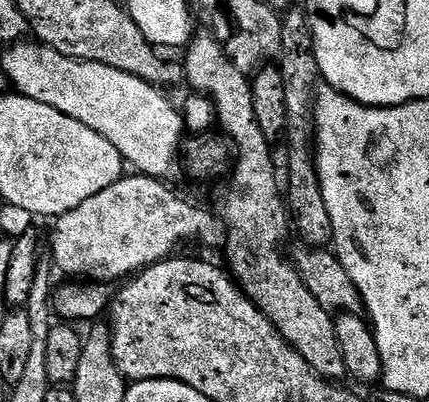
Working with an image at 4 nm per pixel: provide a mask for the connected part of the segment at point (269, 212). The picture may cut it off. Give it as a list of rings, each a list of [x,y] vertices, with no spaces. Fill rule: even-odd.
[[[210,31],[196,32],[191,42],[186,46],[187,53],[187,81],[192,85],[196,94],[210,99],[215,108],[217,125],[231,142],[233,149],[233,165],[235,161],[235,174],[231,177],[231,190],[223,197],[223,213],[221,220],[225,226],[225,250],[227,249],[227,265],[230,276],[236,285],[246,293],[248,299],[277,327],[292,347],[309,363],[313,371],[328,379],[343,379],[347,377],[345,359],[341,359],[341,347],[337,343],[335,330],[335,317],[327,312],[317,299],[305,287],[305,279],[295,270],[294,260],[283,254],[283,244],[287,241],[287,232],[293,229],[290,212],[287,208],[284,190],[281,188],[281,177],[275,174],[275,157],[271,154],[272,142],[265,139],[260,125],[257,123],[257,114],[253,112],[253,91],[250,80],[237,71],[225,55],[221,43]]]

